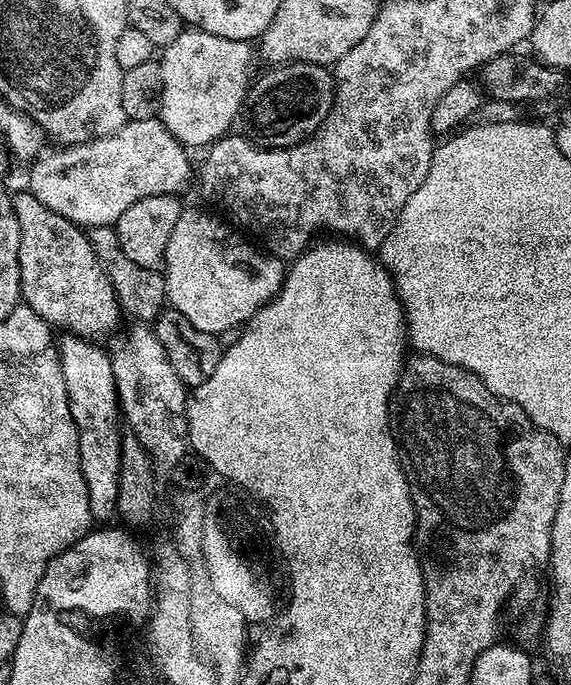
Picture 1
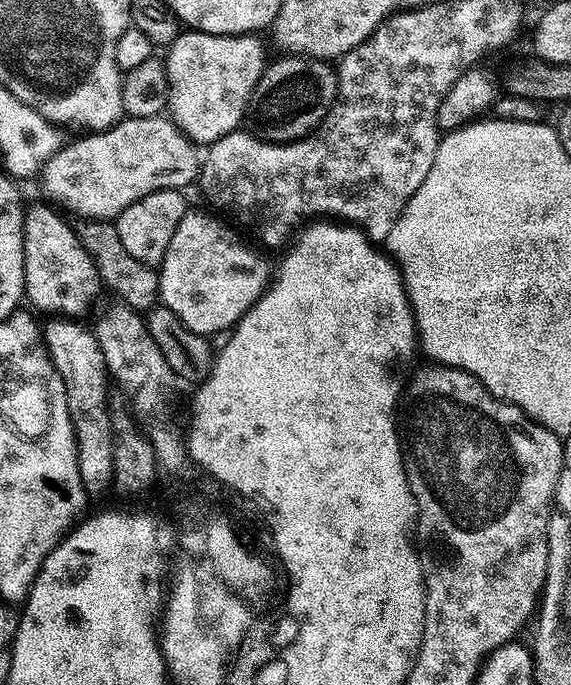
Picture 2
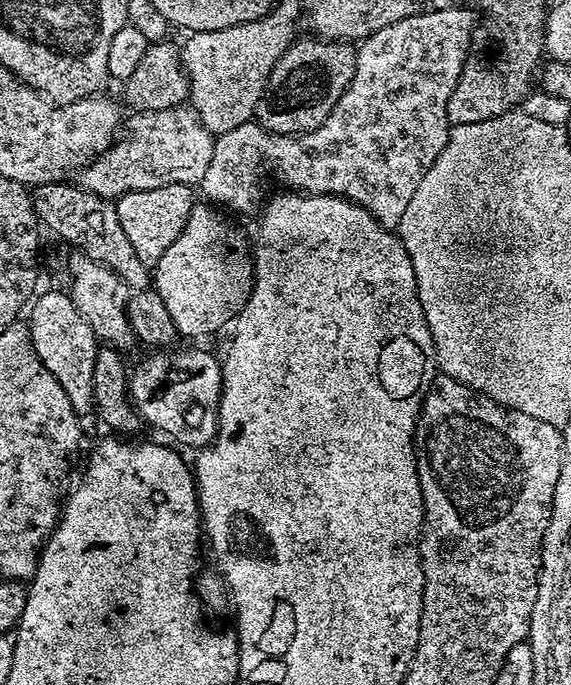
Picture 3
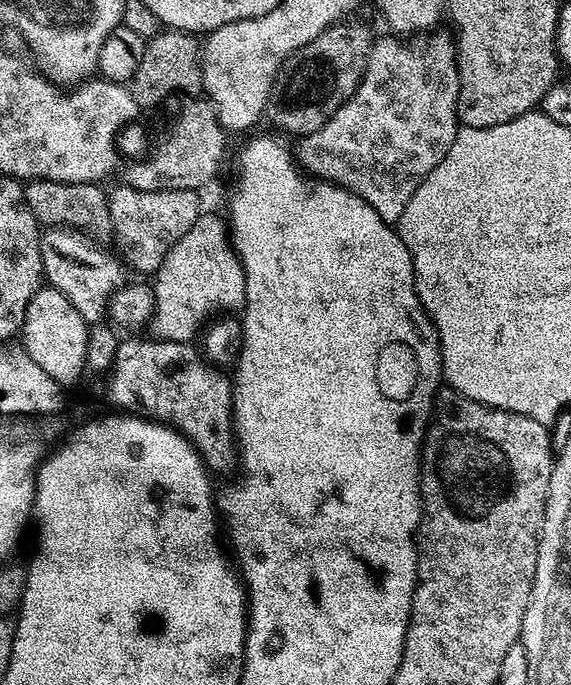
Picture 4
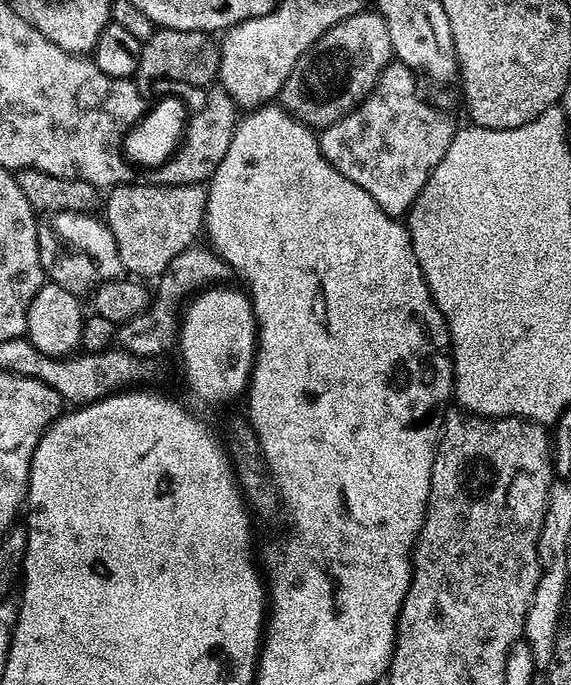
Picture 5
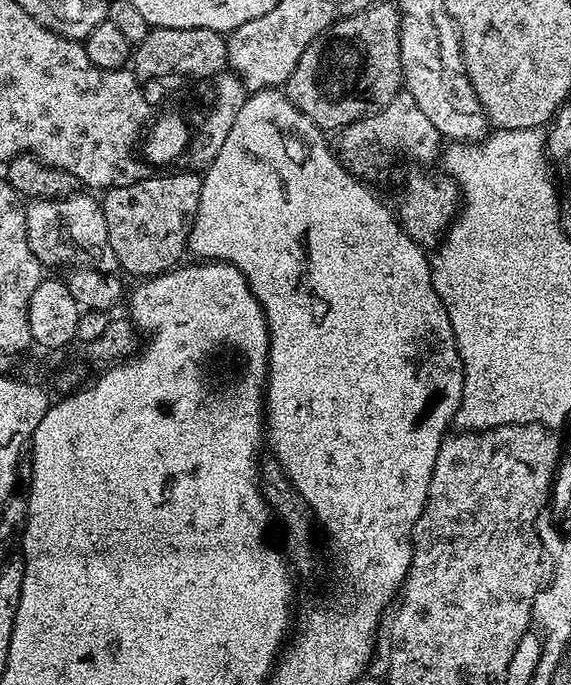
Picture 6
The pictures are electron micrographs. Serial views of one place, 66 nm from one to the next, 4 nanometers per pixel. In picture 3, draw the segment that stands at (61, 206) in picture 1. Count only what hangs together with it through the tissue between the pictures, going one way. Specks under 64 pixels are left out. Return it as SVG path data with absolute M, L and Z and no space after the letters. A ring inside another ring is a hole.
M181 106L170 110L150 110L127 117L128 136L121 135L101 156L83 168L78 176L79 187L103 200L115 201L127 192L138 190L158 190L158 186L175 184L199 185L200 180L210 167L210 154L214 154L214 136L198 118L191 106Z

